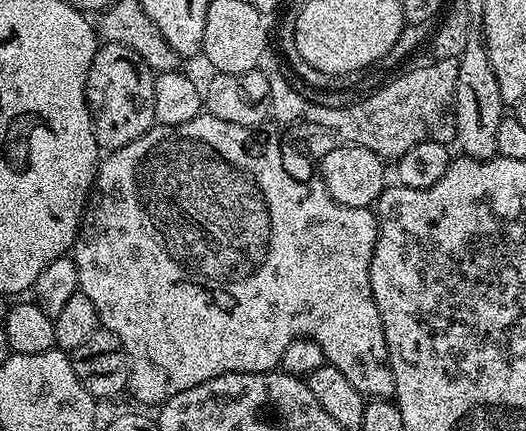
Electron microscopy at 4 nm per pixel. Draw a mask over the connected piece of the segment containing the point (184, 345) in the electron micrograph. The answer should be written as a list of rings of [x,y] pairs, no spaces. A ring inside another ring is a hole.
[[[202,115],[178,125],[154,124],[139,139],[106,152],[100,158],[97,175],[87,198],[85,215],[77,228],[71,256],[79,271],[80,292],[95,303],[101,325],[121,340],[129,356],[128,392],[137,401],[160,407],[179,391],[187,391],[207,379],[215,379],[224,373],[272,373],[283,359],[283,351],[292,341],[306,339],[319,343],[328,364],[339,367],[343,375],[366,399],[389,399],[395,391],[395,375],[389,362],[389,348],[383,331],[383,319],[379,319],[379,307],[371,291],[371,259],[377,243],[379,218],[372,208],[360,209],[341,205],[327,191],[325,181],[314,176],[309,189],[296,181],[285,170],[281,158],[281,141],[265,127],[250,127],[227,123],[212,115]]]

